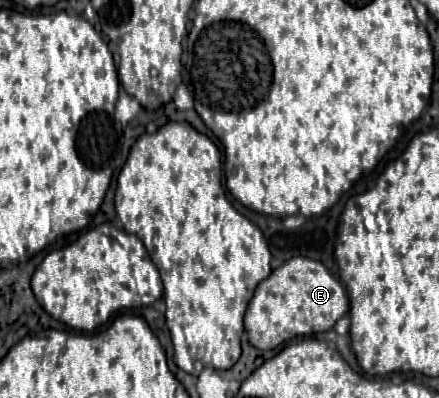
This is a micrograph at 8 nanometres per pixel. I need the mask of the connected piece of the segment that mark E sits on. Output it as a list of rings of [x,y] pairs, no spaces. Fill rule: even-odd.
[[[294,257],[282,267],[274,269],[268,279],[264,279],[254,297],[248,303],[244,317],[244,327],[248,341],[256,349],[276,349],[278,345],[312,333],[330,331],[338,319],[342,319],[350,309],[346,289],[328,273],[328,269],[314,259]]]

